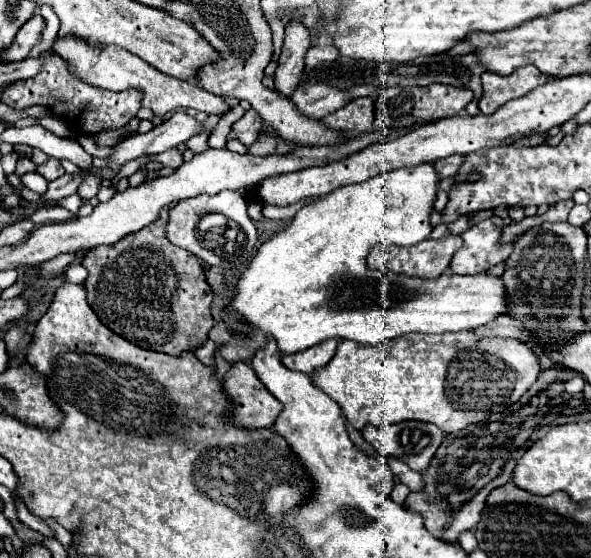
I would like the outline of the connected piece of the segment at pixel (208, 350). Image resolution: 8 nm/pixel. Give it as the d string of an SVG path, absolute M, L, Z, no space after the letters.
M208 339L205 344L201 345L199 348L197 348L197 350L195 350L195 355L204 365L213 366L216 368L216 350L217 345L212 340Z

